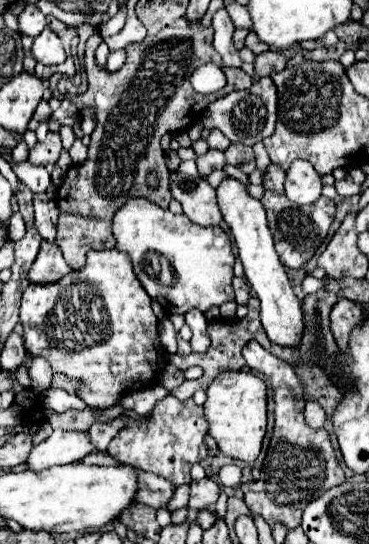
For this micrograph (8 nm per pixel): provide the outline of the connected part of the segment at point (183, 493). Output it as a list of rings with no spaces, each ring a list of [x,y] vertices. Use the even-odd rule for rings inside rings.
[[[187,483],[187,485],[183,485],[183,487],[177,487],[177,491],[175,491],[175,495],[173,495],[173,501],[169,503],[169,505],[171,505],[171,511],[173,511],[173,509],[187,507],[187,501],[189,501],[189,491],[191,491],[189,483]]]

